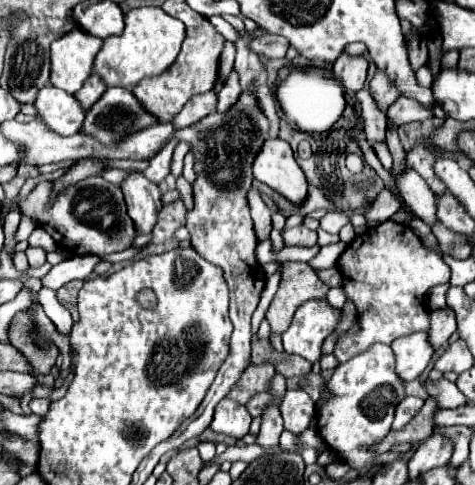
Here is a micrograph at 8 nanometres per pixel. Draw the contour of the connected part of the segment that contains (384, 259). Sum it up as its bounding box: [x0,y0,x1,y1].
[334,221,450,363]

